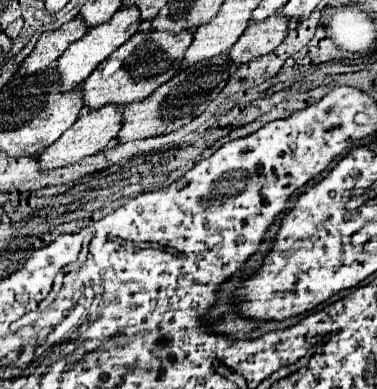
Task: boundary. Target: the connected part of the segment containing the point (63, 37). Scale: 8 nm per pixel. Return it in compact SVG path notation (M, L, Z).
M77 16L57 30L43 32L35 50L19 66L19 72L25 70L27 74L33 74L33 72L49 66L51 62L55 62L65 52L65 48L69 48L75 40L83 38L87 30L89 30L89 26L85 24L85 20L81 16Z

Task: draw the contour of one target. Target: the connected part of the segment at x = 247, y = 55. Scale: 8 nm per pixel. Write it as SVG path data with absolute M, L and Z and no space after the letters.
M281 12L265 18L263 22L249 24L249 28L231 48L229 58L233 66L241 66L257 56L273 52L285 40L287 28L289 28L289 20L285 20Z

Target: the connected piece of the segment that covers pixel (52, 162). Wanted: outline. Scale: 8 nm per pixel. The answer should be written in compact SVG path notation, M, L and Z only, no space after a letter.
M109 104L105 108L99 108L97 112L83 112L79 116L79 120L65 132L61 134L61 138L57 142L53 142L41 156L39 156L39 164L43 168L57 168L57 166L65 166L71 162L79 162L91 154L101 152L113 138L117 138L117 132L121 130L121 108L117 108L115 104Z

